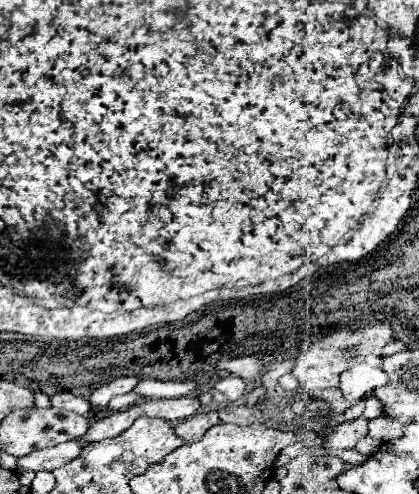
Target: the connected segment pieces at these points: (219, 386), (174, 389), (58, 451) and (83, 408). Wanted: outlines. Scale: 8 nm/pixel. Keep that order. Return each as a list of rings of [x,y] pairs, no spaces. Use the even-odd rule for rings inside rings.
[[[225,377],[219,383],[215,383],[215,389],[221,391],[229,401],[239,401],[245,395],[245,381],[239,377]]]
[[[143,379],[137,385],[137,393],[149,397],[149,399],[175,399],[185,397],[195,389],[195,381],[155,381],[155,379]]]
[[[67,441],[67,443],[61,443],[51,449],[39,449],[35,453],[29,453],[27,457],[19,458],[17,460],[18,470],[41,471],[41,469],[47,469],[47,471],[53,471],[53,469],[73,461],[75,457],[79,457],[81,449],[83,447],[79,441]]]
[[[61,391],[61,393],[55,393],[51,397],[51,403],[53,407],[59,407],[59,409],[67,409],[67,411],[73,411],[77,415],[85,415],[91,411],[91,405],[87,399],[81,399],[81,397],[75,397],[73,393],[69,391]]]

